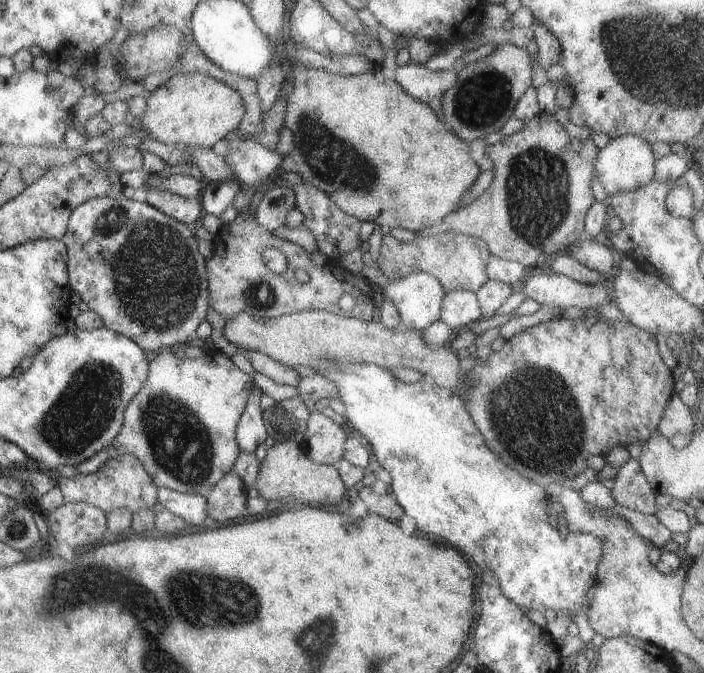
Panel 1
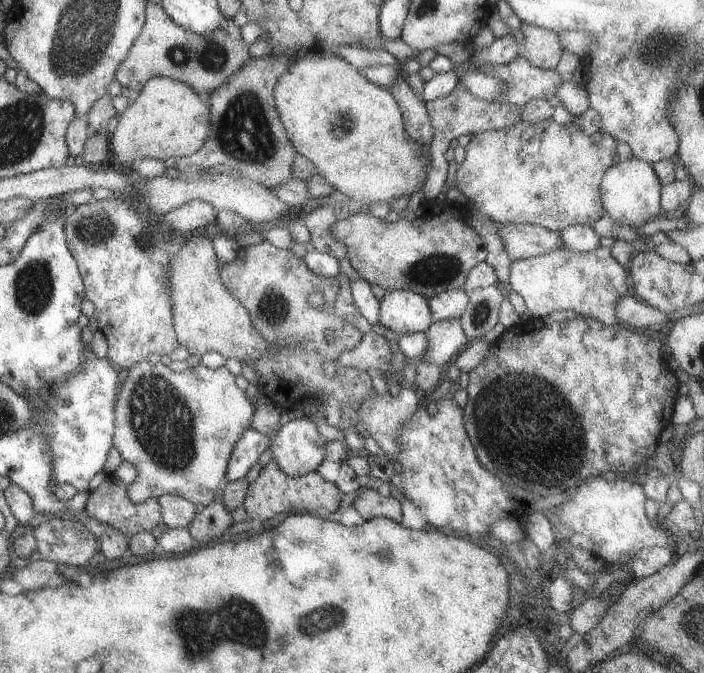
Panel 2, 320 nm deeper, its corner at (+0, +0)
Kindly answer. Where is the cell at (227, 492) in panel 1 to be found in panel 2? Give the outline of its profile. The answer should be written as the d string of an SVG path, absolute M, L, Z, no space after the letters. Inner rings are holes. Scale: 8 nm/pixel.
M216 496L209 504L199 508L186 530L191 539L201 546L219 537L226 537L232 524L231 514L225 510L219 496Z

